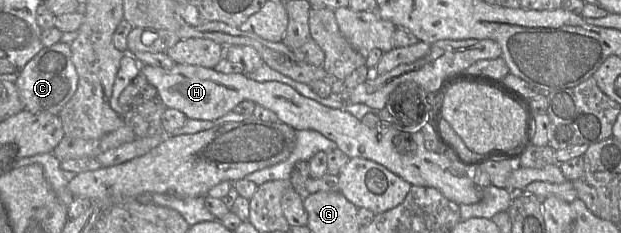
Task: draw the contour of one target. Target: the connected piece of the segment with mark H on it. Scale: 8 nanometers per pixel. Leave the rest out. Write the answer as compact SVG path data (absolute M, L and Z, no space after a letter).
M176 63L168 70L140 64L140 69L148 83L156 87L158 98L168 108L183 112L187 118L213 121L231 113L239 103L252 101L276 113L280 122L294 130L315 130L335 142L349 158L376 162L412 186L434 188L458 205L471 205L481 200L481 188L473 182L470 170L443 154L426 149L421 132L405 137L395 146L394 137L401 133L395 127L370 128L348 111L322 105L281 82L258 82L245 74L224 74L212 68L188 64Z

